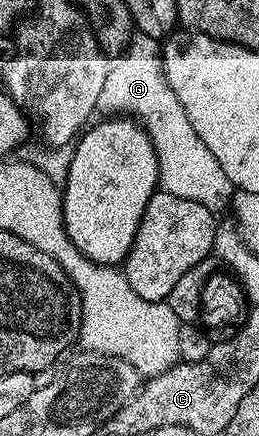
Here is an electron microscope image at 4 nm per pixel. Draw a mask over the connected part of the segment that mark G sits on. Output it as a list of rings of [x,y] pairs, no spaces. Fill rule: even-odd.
[[[140,33],[134,34],[125,50],[110,62],[107,81],[103,81],[103,89],[99,92],[98,108],[109,117],[128,117],[137,120],[141,128],[151,137],[151,145],[157,158],[157,181],[160,190],[175,193],[175,197],[184,197],[186,201],[199,201],[203,209],[220,213],[230,206],[235,194],[233,183],[223,173],[219,161],[211,154],[211,149],[199,141],[199,133],[195,133],[195,125],[191,125],[191,117],[183,105],[179,105],[179,97],[175,97],[175,89],[167,81],[165,71],[161,68],[162,44],[155,37],[147,37]]]

